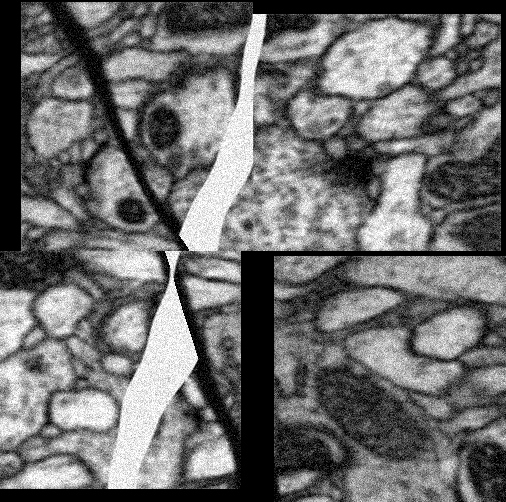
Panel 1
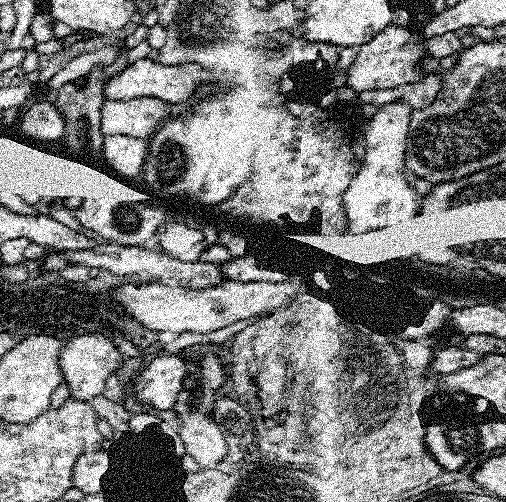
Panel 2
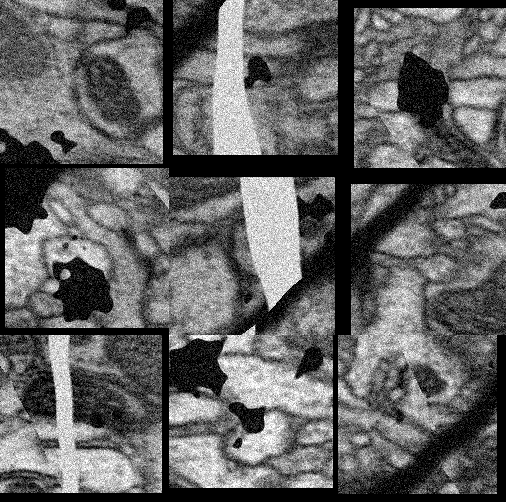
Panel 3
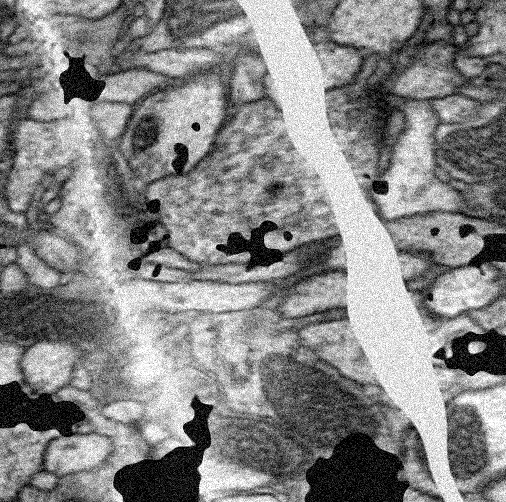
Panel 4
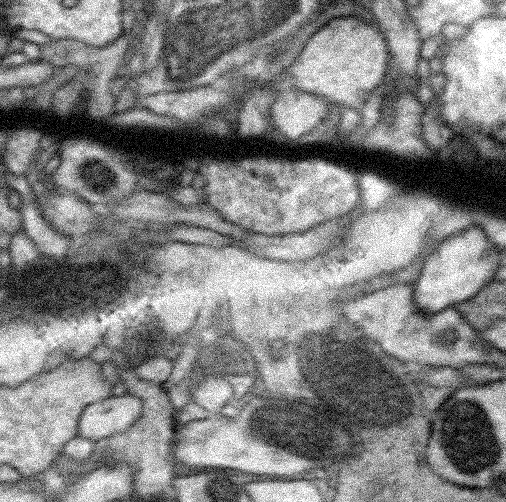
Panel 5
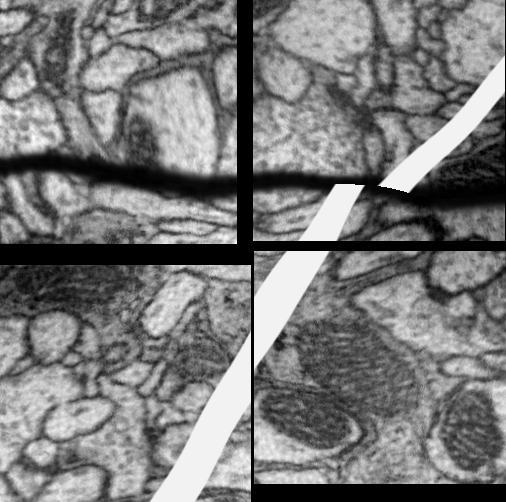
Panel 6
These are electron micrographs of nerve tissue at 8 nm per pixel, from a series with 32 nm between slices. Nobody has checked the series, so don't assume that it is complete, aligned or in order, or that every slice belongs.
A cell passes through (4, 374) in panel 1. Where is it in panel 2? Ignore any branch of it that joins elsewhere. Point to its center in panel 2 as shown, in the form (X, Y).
(24, 468)

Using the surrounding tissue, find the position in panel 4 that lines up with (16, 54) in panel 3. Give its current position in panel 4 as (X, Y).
(343, 425)

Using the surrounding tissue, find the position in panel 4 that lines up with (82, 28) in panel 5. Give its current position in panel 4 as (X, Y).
(78, 1)

